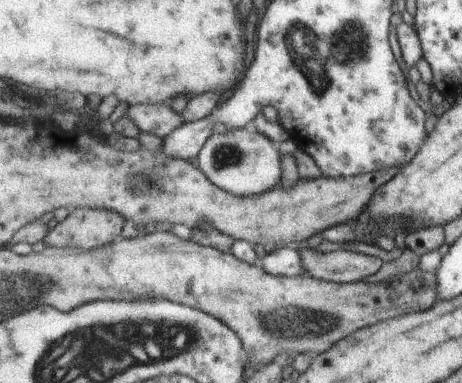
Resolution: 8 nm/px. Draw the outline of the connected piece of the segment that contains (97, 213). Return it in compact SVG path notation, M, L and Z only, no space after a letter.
M109 208L73 209L49 231L44 243L59 248L99 248L121 238L125 219Z

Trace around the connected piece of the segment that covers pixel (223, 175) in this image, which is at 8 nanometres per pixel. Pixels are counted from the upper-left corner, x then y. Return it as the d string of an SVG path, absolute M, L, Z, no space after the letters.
M251 126L215 132L198 154L198 165L209 180L235 196L259 196L279 188L283 180L283 156L272 140Z

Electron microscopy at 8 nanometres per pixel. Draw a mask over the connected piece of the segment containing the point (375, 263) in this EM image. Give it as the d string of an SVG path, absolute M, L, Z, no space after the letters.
M298 249L307 268L307 275L331 282L349 283L362 280L375 274L381 268L381 259L367 254L353 254L345 250L329 252L327 256L321 250Z

